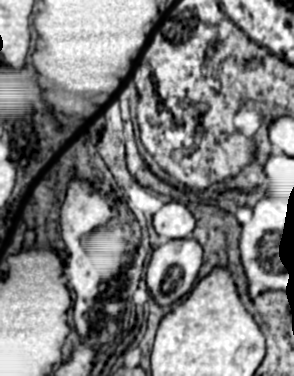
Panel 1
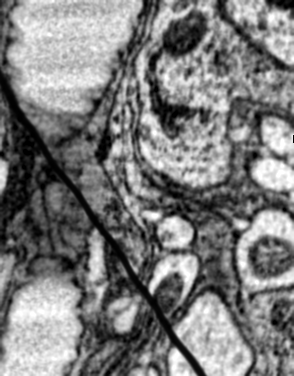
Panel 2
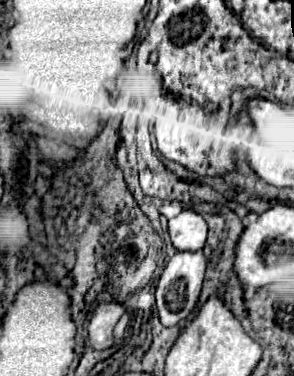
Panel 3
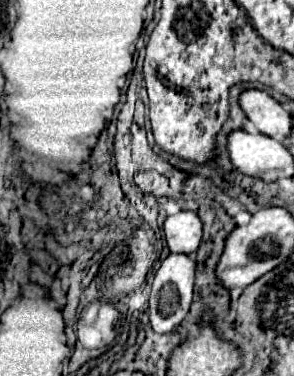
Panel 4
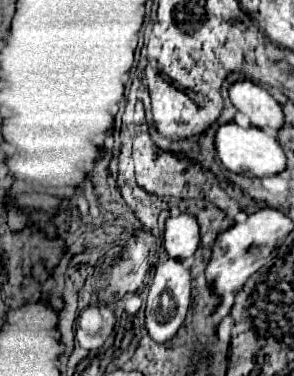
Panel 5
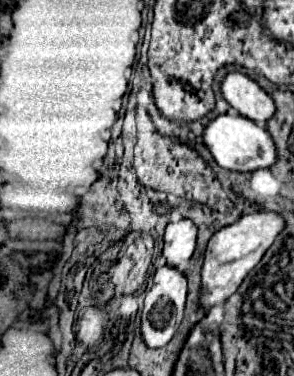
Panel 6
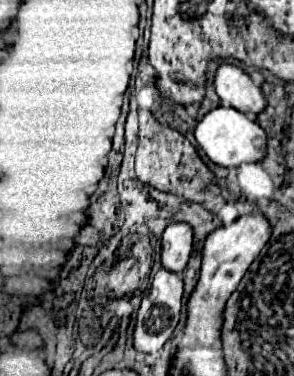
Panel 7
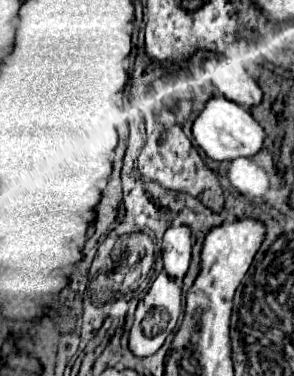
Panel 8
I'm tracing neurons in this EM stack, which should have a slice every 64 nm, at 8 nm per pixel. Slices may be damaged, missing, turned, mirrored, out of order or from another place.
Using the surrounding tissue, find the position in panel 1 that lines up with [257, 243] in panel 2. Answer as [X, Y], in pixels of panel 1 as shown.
[257, 234]

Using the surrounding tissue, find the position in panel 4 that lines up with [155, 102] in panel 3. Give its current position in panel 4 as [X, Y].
[160, 101]

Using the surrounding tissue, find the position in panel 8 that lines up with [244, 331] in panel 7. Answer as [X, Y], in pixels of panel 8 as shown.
[247, 329]

